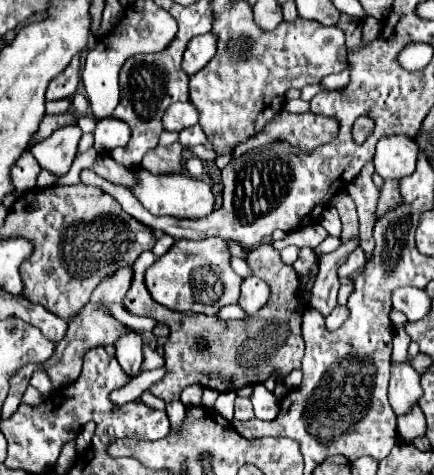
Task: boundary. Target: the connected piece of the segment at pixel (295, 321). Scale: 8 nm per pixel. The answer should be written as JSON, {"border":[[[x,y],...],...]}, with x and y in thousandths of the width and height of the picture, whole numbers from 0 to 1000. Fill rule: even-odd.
{"border":[[[604,514],[571,535],[571,556],[585,568],[585,581],[613,589],[622,598],[627,619],[608,648],[599,648],[585,665],[562,674],[507,674],[470,661],[419,661],[396,657],[350,632],[332,598],[332,573],[359,552],[355,531],[327,531],[318,547],[304,556],[309,589],[286,627],[286,644],[318,665],[346,665],[396,695],[396,724],[378,733],[378,771],[382,792],[346,813],[346,825],[378,846],[415,842],[415,825],[438,808],[465,808],[470,817],[488,817],[502,825],[548,821],[571,808],[594,808],[618,800],[631,783],[641,800],[659,796],[673,779],[691,775],[700,749],[700,716],[691,703],[696,678],[696,644],[710,648],[691,632],[691,585],[677,564],[659,560],[645,547],[645,535],[622,518]],[[456,716],[470,716],[470,733],[456,728]]]}

